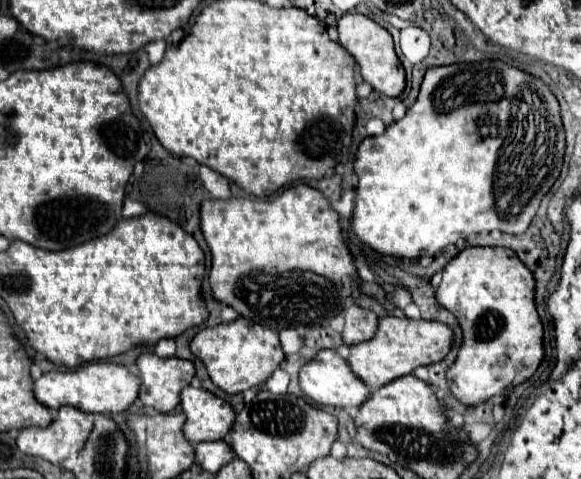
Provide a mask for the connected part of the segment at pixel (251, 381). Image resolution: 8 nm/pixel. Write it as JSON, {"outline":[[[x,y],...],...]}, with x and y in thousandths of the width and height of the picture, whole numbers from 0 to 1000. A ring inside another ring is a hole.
{"outline":[[[420,662],[348,687],[327,712],[327,733],[351,758],[365,800],[389,820],[417,820],[451,804],[489,754],[478,695],[448,674],[423,670]]]}

